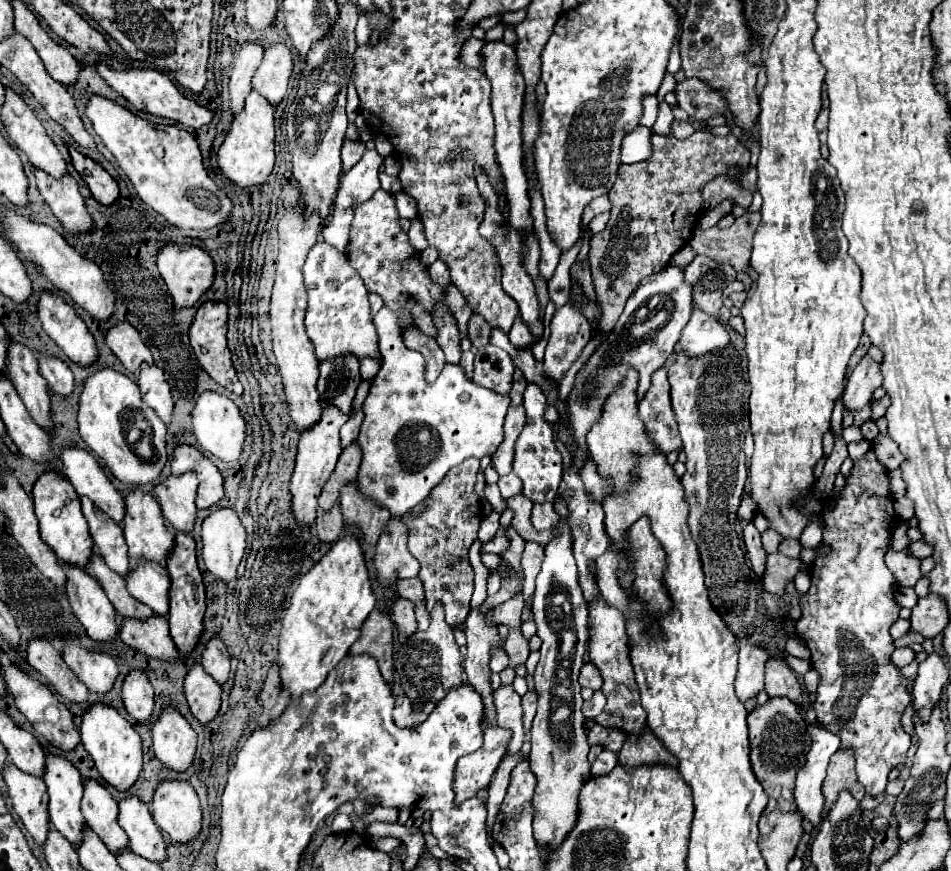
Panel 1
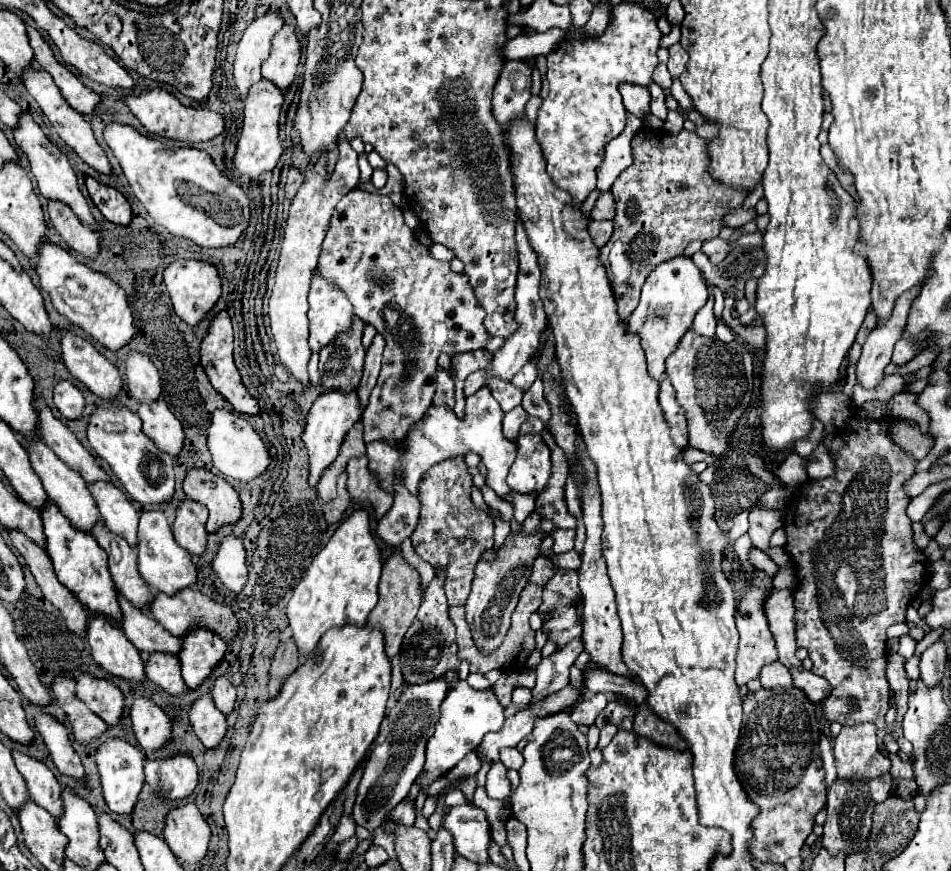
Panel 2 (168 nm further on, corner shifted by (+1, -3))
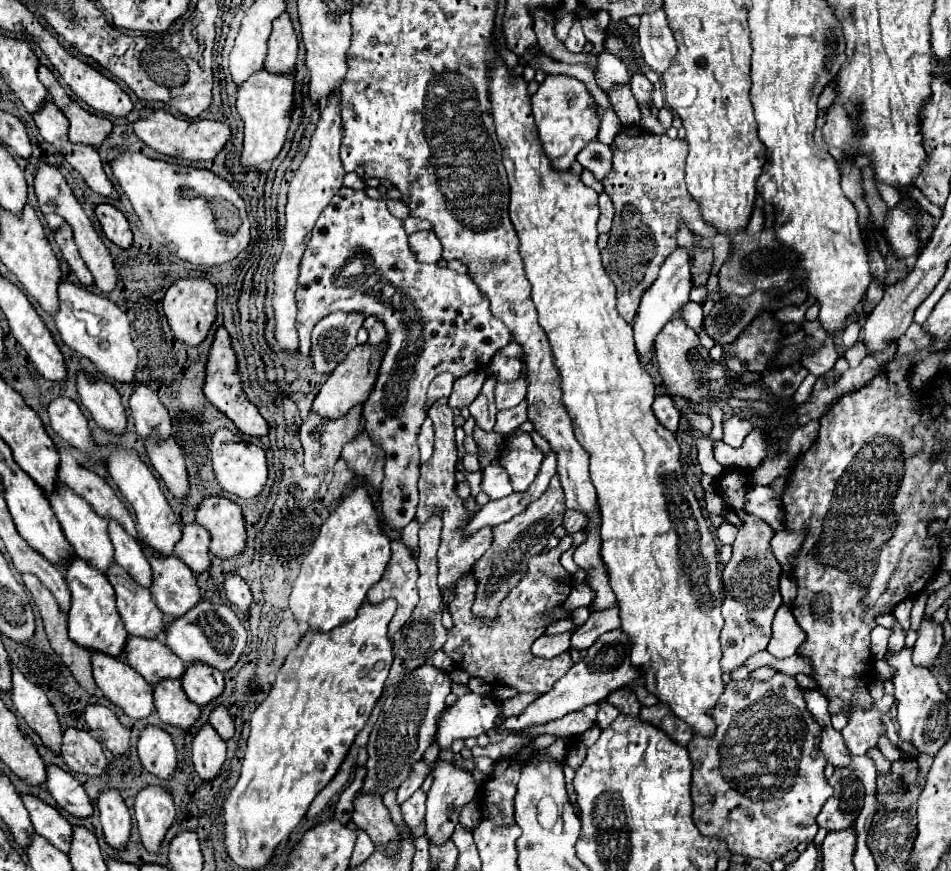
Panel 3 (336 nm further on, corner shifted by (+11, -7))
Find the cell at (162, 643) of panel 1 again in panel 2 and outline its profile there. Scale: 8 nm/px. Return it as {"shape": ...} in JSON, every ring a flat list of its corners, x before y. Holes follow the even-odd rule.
{"shape":[[158,653,146,659,146,677,160,685,170,695,184,695,188,691,180,675,180,659,174,655]]}

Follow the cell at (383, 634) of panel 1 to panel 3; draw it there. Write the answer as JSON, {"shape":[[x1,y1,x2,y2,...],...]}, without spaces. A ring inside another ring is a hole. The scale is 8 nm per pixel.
{"shape":[[398,539,392,541,392,559,382,575,382,579,368,591,368,603,378,605,386,599,396,599,398,609,388,625,388,637,392,639,398,629,410,619,412,609,418,603,418,567,410,555,410,549]]}

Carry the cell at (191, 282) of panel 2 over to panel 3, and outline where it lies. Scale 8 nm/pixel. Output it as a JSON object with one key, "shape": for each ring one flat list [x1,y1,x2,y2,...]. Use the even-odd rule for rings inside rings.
{"shape":[[206,277,176,279,168,287,162,303,164,303,164,313,168,319,168,325,174,331,176,339,180,339,192,347,196,347,200,341,206,339,210,325,216,319,216,287]]}

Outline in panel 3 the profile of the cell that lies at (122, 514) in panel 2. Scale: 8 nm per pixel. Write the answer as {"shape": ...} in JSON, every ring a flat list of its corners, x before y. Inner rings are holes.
{"shape":[[114,519,108,521,108,535,110,535,112,545,114,545,116,563,122,565,132,575,132,579,136,583,140,583,142,587,150,587,152,569,144,557,144,551,134,541,134,537,130,537,124,531,124,527,120,527,120,523,116,523]]}

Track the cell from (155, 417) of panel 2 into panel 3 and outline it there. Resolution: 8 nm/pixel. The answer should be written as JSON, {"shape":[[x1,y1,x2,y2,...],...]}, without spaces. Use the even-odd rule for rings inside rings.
{"shape":[[144,439,144,447,152,467,160,473,166,487,178,497,186,499,188,495,188,475,184,467,184,457,174,439,164,439,162,443,154,443,152,439]]}

